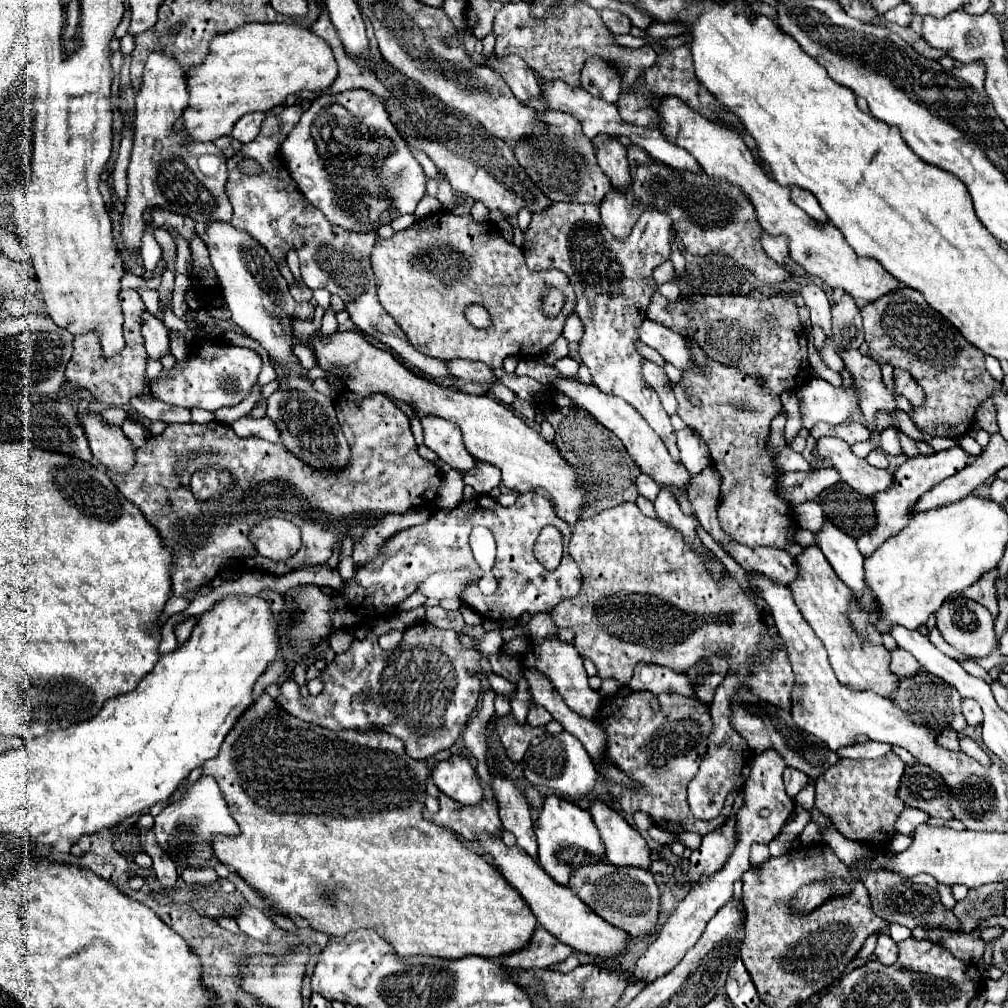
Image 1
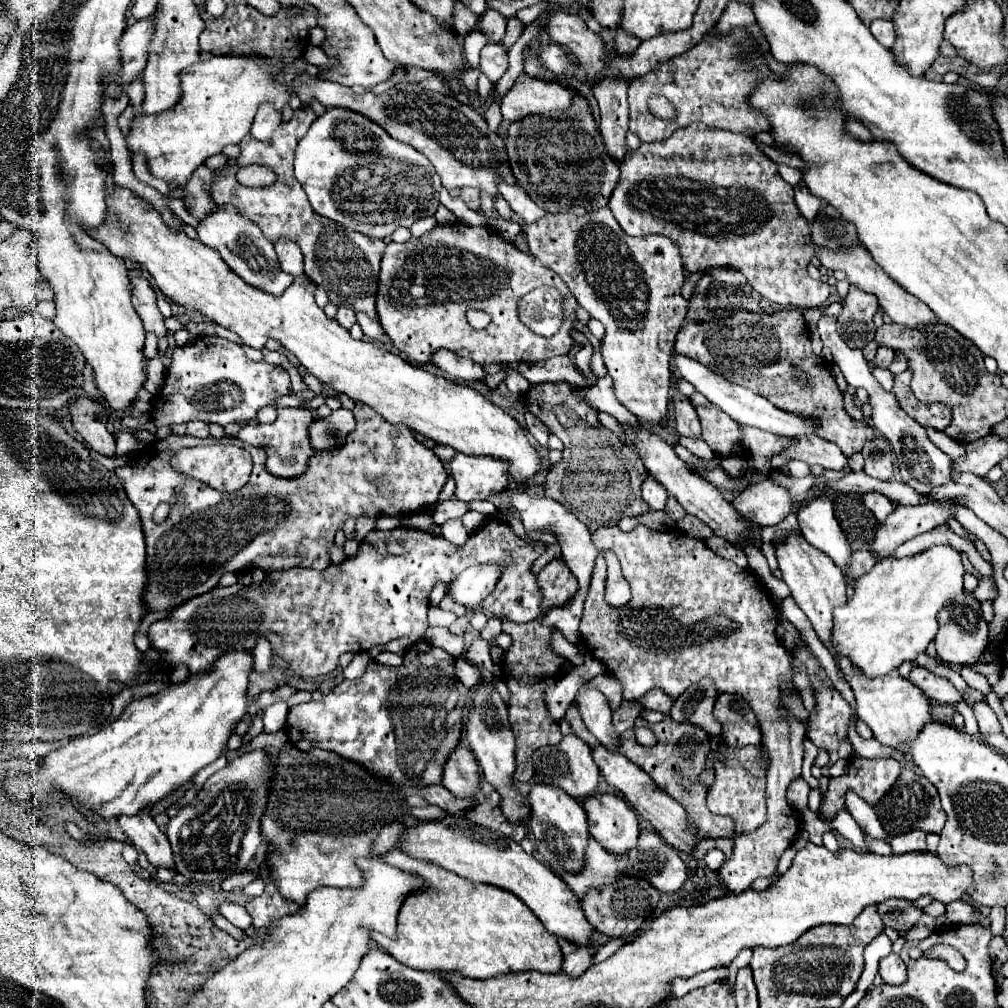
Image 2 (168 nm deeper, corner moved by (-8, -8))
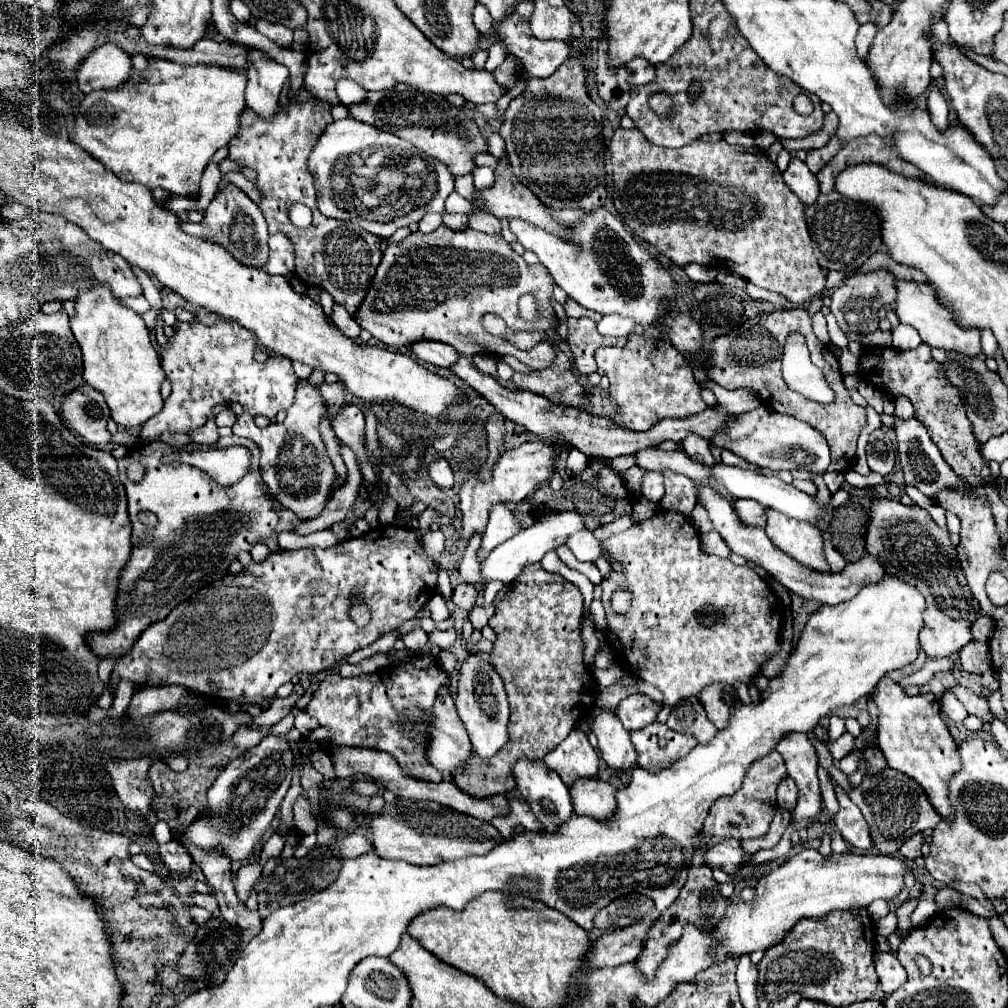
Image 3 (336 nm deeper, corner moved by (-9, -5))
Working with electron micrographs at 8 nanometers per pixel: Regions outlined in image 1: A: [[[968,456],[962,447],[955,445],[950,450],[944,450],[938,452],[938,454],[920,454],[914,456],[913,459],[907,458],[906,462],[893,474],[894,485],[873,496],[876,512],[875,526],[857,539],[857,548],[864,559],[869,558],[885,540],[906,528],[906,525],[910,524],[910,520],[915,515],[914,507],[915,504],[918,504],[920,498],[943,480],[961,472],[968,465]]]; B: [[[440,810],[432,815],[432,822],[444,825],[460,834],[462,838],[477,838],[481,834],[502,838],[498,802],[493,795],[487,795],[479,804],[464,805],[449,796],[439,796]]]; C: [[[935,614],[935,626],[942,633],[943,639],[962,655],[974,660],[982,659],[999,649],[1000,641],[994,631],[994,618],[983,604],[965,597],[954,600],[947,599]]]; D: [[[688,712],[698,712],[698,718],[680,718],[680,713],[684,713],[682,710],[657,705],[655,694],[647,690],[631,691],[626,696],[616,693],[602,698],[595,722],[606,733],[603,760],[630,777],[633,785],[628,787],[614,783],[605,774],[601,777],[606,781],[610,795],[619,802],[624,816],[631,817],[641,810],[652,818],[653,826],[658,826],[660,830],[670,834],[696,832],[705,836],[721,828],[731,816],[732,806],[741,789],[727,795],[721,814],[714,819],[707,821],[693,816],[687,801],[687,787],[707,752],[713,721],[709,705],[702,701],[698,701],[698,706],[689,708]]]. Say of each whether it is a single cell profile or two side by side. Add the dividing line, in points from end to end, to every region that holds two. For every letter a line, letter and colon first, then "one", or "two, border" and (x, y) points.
A: one
B: one
C: one
D: one

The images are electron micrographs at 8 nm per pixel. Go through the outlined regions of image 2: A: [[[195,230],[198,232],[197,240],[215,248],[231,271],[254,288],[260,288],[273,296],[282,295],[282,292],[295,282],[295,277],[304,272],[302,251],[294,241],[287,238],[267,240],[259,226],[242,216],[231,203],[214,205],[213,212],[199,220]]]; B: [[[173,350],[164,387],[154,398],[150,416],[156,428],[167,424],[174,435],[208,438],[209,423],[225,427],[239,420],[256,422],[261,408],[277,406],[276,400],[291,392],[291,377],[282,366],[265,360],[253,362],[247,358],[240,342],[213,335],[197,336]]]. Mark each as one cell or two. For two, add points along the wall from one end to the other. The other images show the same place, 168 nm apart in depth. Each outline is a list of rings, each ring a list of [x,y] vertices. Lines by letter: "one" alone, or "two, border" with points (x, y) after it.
A: two, border (273, 241), (273, 250), (278, 265), (294, 277)
B: two, border (208, 423), (201, 420), (190, 420), (175, 423), (171, 427)

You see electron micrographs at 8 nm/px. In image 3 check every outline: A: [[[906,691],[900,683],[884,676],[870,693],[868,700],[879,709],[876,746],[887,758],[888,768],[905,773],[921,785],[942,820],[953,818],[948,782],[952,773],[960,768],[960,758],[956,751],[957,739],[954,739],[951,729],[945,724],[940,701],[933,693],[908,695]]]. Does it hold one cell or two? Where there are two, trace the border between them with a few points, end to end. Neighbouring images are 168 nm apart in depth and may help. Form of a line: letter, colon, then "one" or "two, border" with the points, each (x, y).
A: one

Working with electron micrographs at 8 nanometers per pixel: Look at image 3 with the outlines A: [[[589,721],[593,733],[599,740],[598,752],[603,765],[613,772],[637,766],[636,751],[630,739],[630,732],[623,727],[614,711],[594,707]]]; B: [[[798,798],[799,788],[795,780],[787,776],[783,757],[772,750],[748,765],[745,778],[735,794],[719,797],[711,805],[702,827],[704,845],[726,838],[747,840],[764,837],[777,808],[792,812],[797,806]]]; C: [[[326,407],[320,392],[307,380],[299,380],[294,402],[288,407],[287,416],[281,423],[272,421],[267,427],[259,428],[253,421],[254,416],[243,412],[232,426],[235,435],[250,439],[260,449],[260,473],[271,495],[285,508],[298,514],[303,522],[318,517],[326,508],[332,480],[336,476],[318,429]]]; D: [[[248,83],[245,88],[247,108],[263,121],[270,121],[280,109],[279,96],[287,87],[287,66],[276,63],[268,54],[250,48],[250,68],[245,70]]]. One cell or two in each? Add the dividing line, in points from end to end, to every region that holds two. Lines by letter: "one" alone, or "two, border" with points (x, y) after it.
A: one
B: two, border (787, 777), (776, 786), (775, 800), (778, 807)
C: one
D: one

